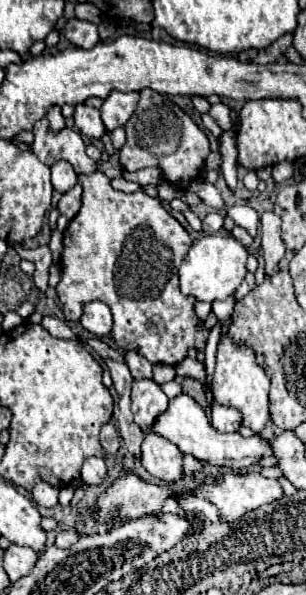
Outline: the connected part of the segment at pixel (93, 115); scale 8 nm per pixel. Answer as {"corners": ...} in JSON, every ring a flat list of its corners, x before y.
{"corners":[[77,105,73,119,75,119,75,127,87,137,99,139,105,133,103,121,99,117,99,109,93,109,93,107,87,107,87,105]]}

